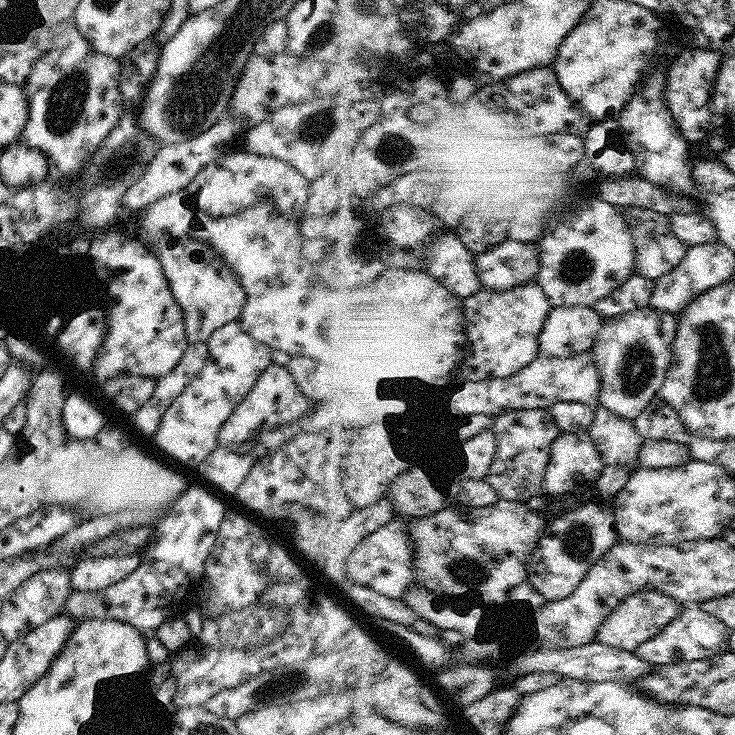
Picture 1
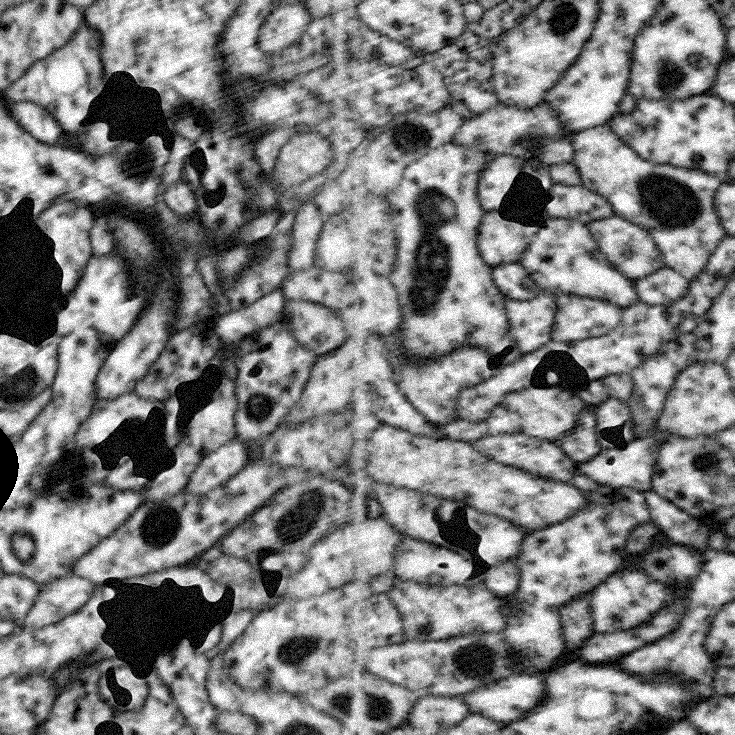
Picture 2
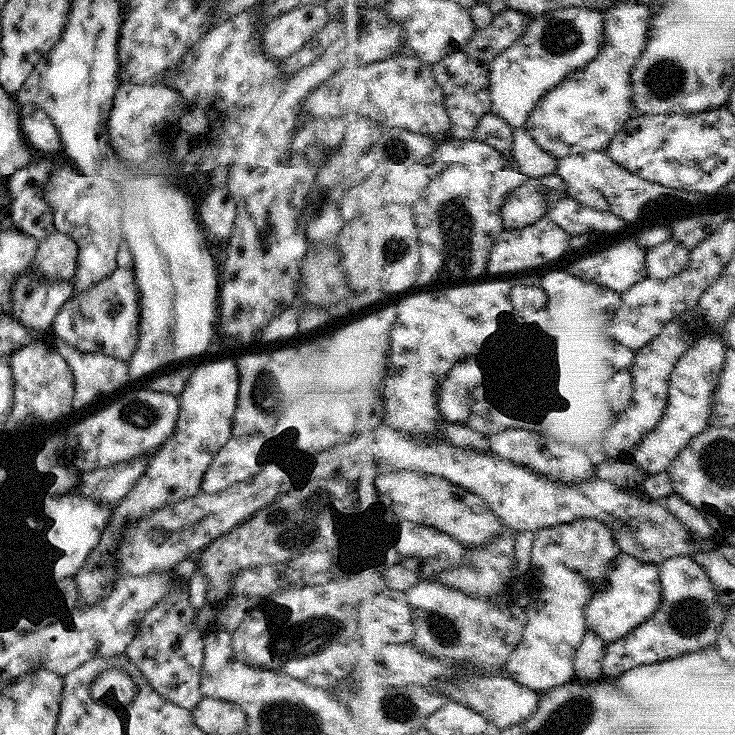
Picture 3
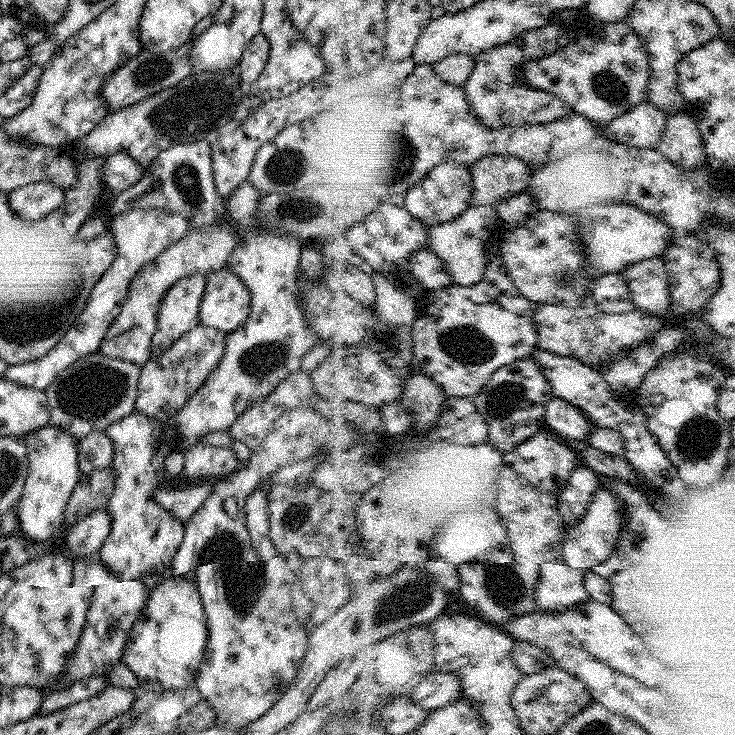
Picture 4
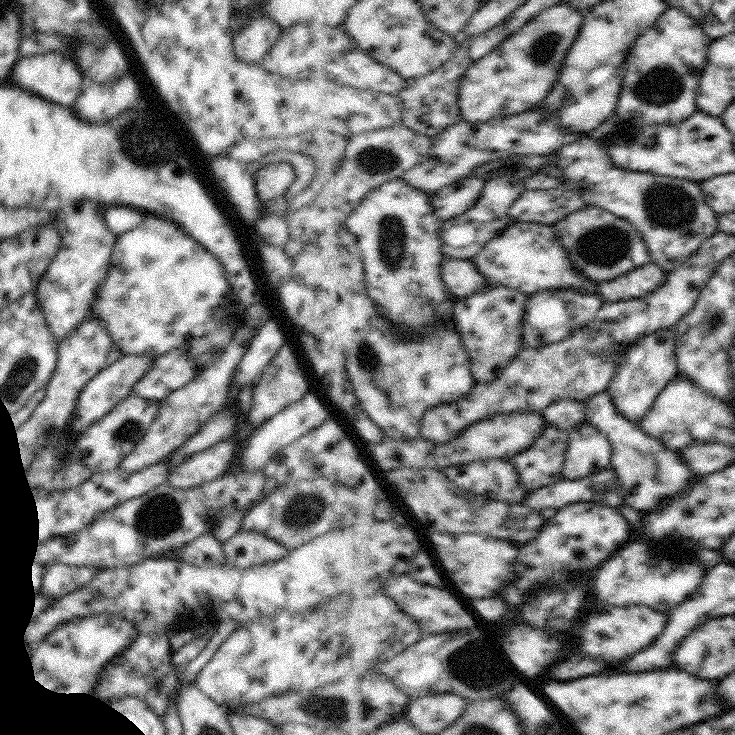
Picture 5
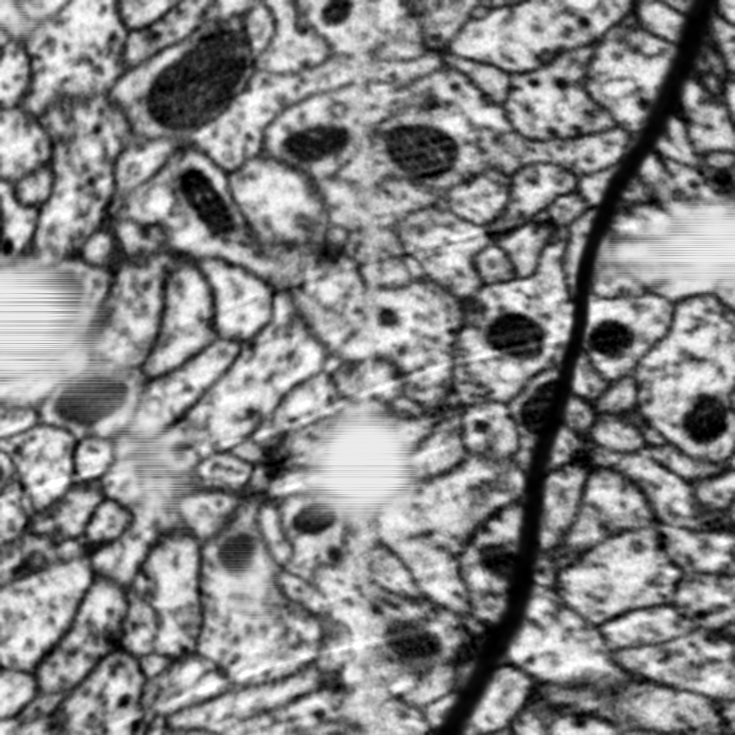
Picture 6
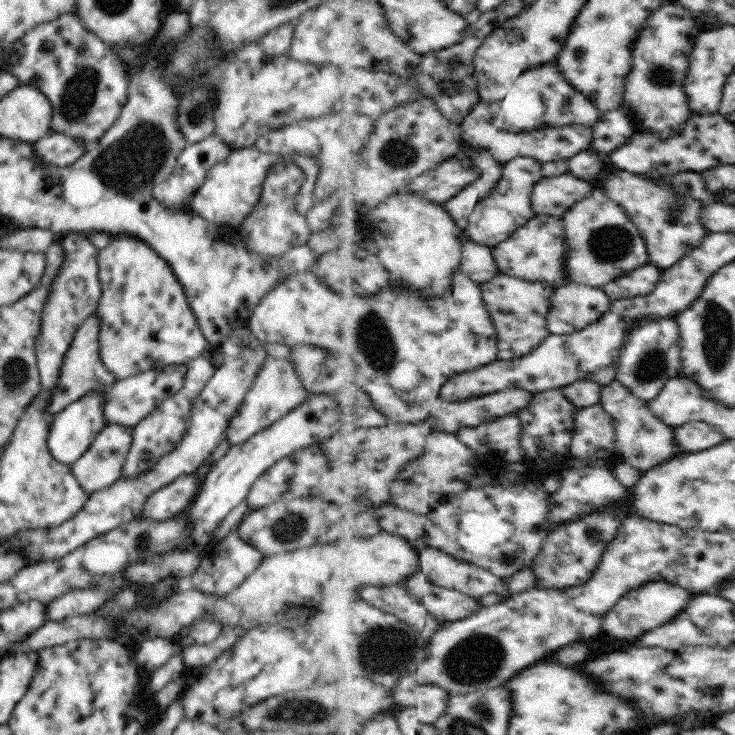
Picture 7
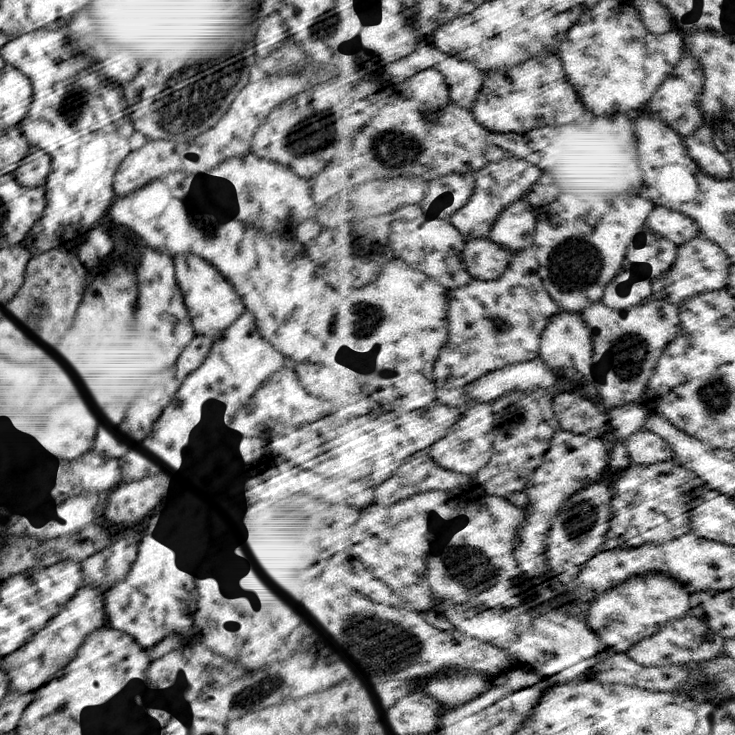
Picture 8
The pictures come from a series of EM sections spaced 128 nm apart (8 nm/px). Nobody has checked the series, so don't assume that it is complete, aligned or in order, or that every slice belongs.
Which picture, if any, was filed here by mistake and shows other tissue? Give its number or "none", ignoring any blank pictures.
none

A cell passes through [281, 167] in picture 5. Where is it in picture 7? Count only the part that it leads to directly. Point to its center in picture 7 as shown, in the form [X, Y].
[274, 227]

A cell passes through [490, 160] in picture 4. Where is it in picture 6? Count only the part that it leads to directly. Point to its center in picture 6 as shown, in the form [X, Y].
[536, 187]

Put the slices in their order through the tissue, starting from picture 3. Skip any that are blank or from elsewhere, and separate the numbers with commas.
3, 2, 5, 7, 1, 8, 6, 4

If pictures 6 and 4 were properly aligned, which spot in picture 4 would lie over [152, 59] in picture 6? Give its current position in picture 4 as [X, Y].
[161, 85]

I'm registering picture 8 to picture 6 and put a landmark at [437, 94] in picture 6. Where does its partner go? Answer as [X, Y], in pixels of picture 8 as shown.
[415, 91]

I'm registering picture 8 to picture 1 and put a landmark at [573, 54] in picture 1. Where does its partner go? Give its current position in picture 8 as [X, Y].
[574, 52]

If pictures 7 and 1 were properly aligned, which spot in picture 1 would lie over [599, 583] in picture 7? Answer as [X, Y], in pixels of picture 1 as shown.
[588, 603]

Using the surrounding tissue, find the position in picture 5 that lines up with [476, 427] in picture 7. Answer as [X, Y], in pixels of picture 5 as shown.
[457, 464]

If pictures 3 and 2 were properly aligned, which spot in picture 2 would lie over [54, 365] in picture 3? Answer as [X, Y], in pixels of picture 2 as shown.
[24, 348]

